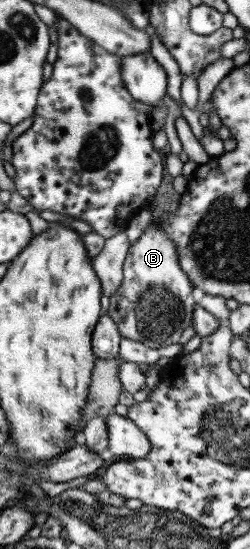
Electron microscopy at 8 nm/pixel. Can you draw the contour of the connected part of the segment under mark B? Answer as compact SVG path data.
M154 220L139 240L129 246L122 264L122 279L115 295L109 297L107 315L116 324L120 338L140 342L147 348L161 348L178 342L178 338L192 321L196 304L191 297L192 282L180 269L178 256Z

